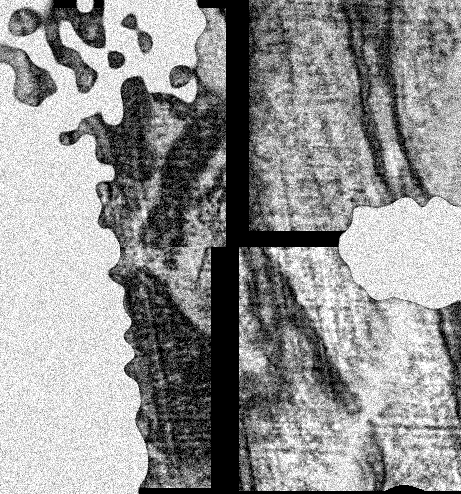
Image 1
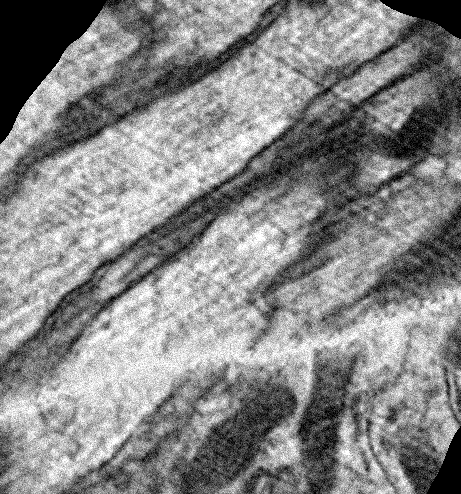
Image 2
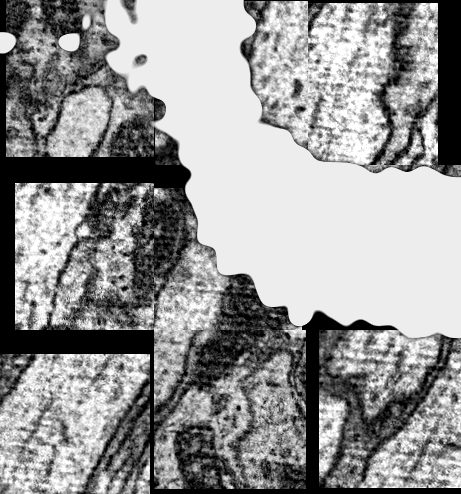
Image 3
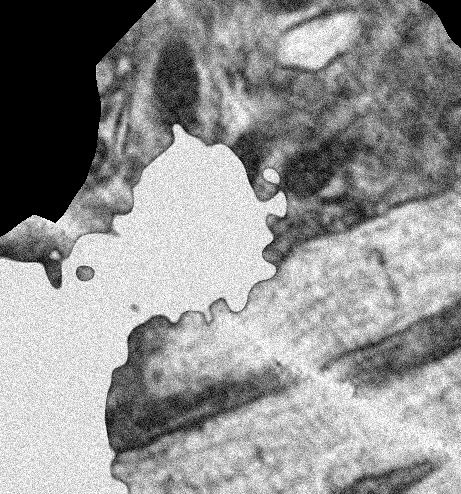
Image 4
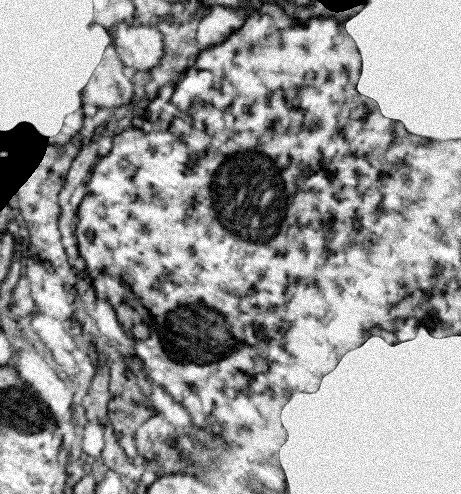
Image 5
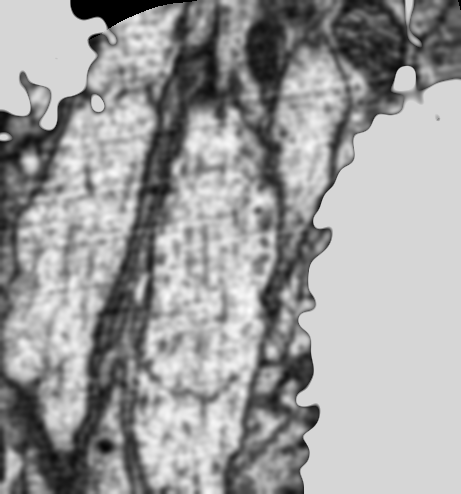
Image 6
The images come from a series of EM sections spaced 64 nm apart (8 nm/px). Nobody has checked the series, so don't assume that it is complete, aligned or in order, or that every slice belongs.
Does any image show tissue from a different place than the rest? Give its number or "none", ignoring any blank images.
5

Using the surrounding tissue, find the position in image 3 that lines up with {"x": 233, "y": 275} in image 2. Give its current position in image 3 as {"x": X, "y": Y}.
{"x": 335, "y": 103}

